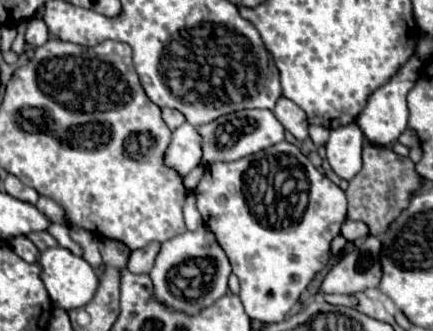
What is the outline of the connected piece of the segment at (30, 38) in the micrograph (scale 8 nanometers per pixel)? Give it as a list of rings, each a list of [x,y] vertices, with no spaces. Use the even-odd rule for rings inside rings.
[[[31,18],[27,22],[27,30],[25,30],[25,42],[31,44],[31,46],[41,46],[45,44],[49,38],[49,32],[47,32],[47,26],[41,18]]]

